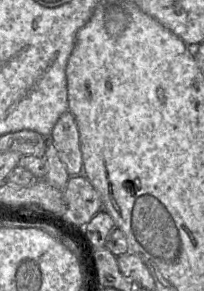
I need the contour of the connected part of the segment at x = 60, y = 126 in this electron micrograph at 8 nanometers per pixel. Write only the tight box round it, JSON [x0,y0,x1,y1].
[49,113,82,177]

